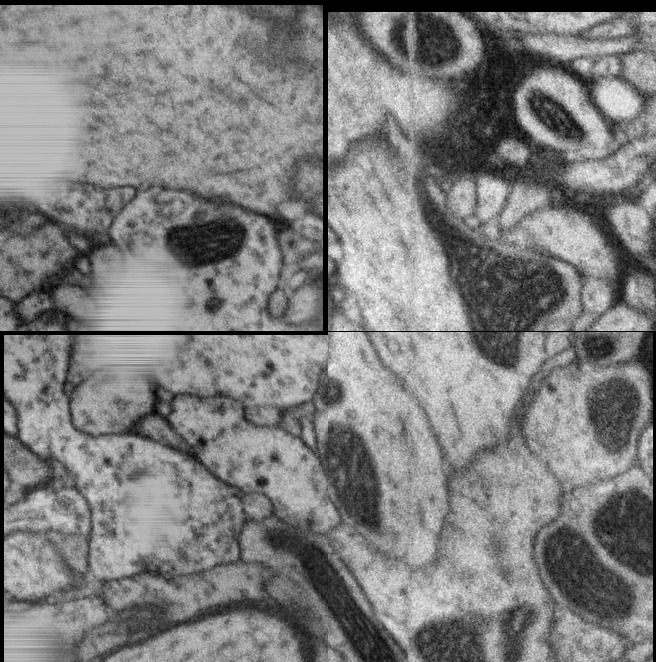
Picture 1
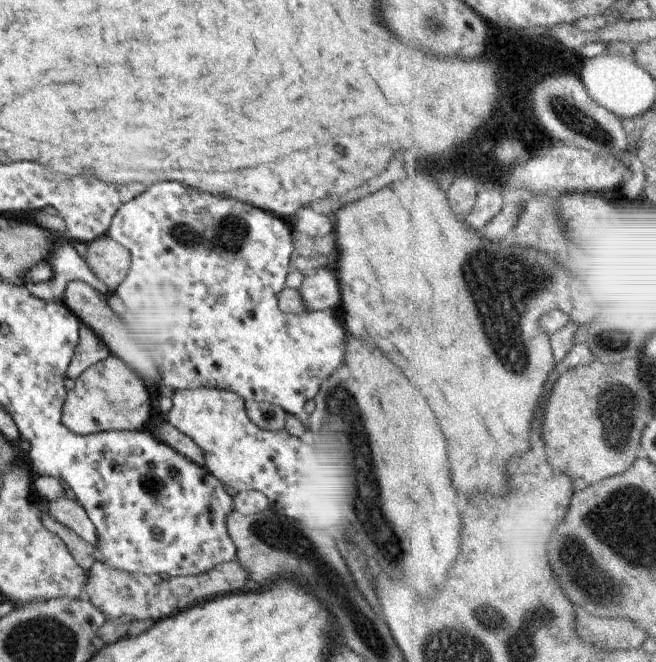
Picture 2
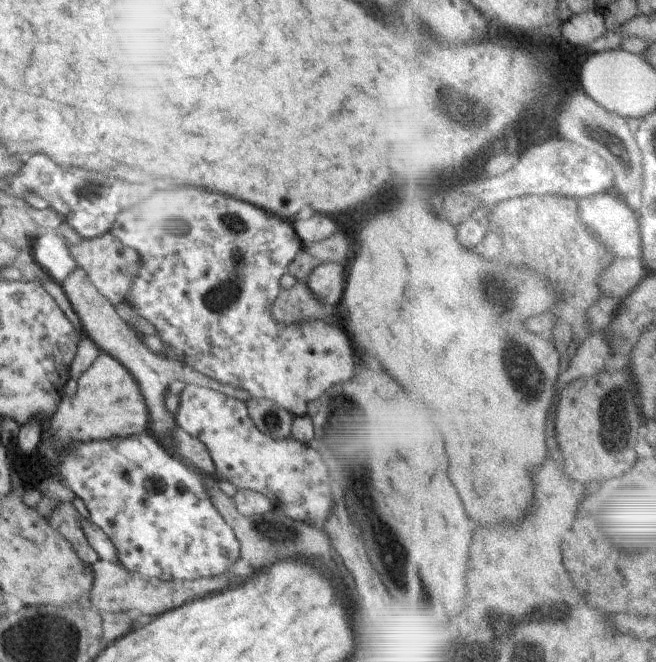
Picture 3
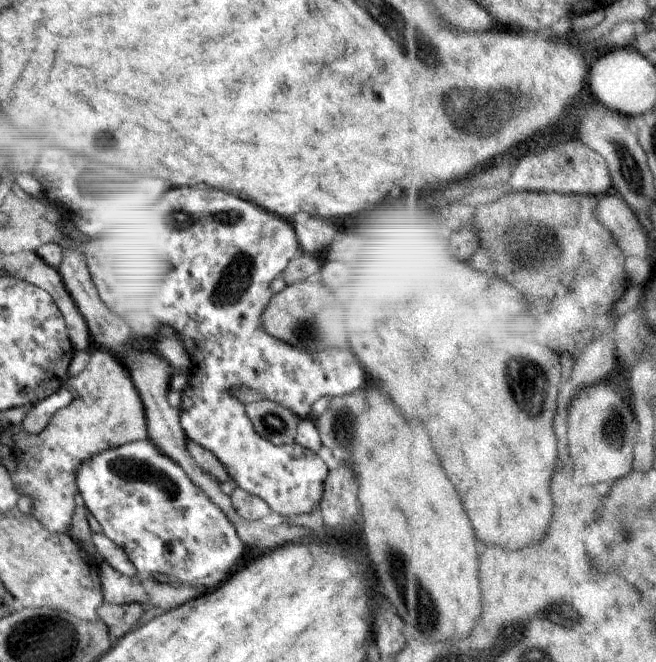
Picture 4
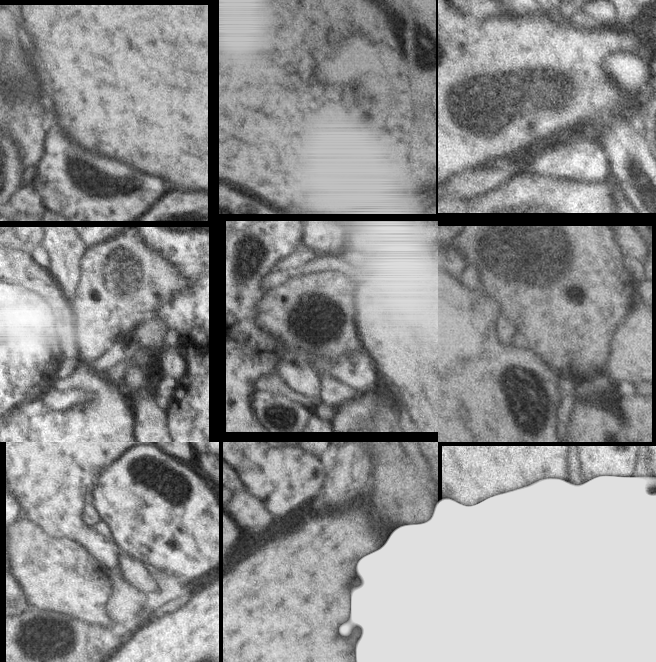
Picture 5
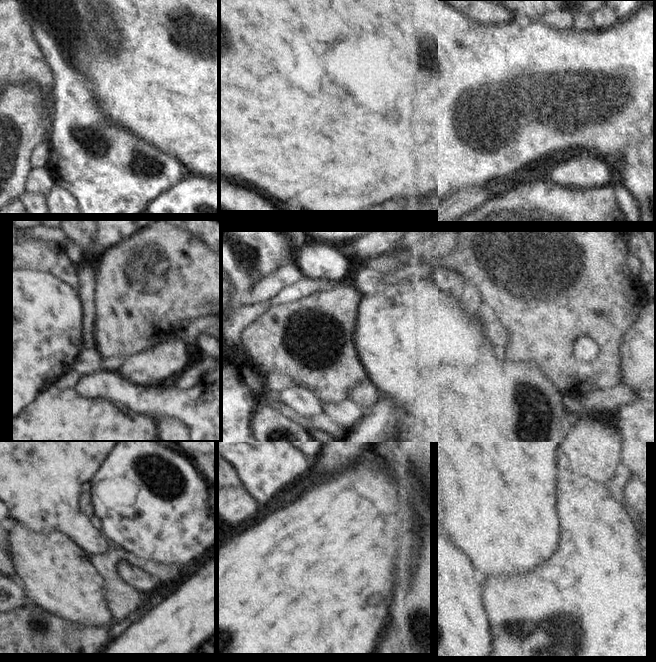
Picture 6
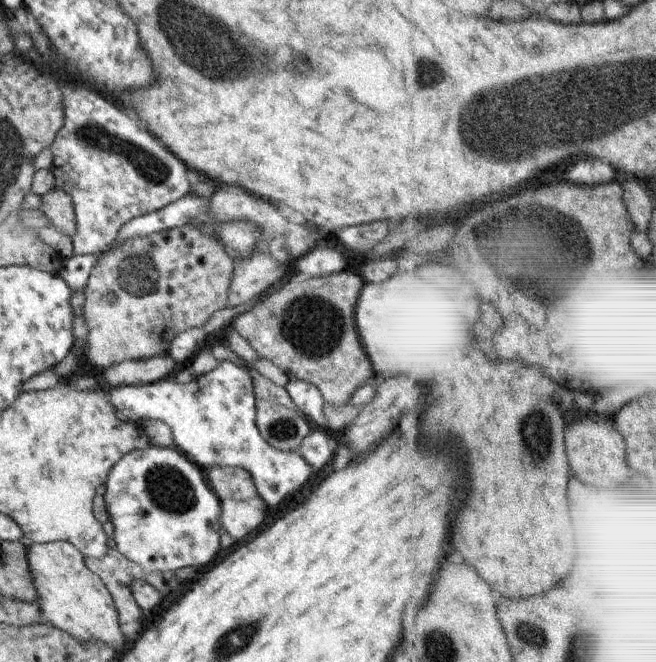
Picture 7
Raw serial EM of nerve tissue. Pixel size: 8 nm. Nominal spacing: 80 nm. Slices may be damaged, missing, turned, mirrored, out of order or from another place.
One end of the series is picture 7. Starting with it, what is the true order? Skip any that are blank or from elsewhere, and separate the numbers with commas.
7, 6, 5, 4, 3, 2, 1

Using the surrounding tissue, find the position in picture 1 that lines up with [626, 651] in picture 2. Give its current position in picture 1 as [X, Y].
[622, 652]

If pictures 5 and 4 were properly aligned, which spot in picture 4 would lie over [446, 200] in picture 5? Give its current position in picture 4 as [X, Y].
[447, 208]

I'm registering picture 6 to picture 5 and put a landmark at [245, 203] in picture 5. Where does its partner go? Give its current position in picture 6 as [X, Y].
[249, 198]

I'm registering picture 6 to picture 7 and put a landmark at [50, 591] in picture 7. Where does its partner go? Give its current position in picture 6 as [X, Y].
[45, 581]

